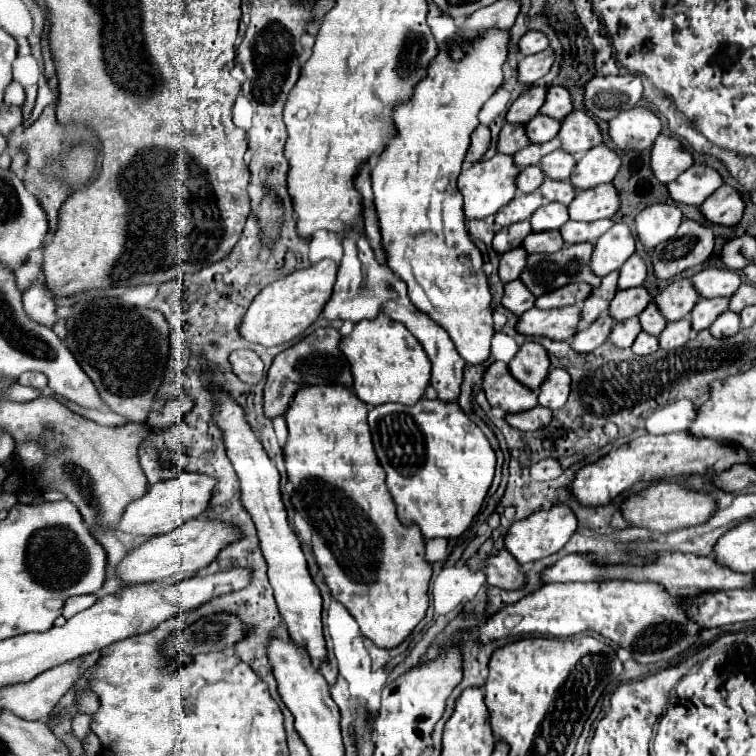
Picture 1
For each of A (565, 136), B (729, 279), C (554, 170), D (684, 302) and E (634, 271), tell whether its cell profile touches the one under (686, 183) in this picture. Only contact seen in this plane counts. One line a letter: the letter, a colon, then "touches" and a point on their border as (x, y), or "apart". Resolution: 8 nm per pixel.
A: apart
B: apart
C: apart
D: apart
E: apart

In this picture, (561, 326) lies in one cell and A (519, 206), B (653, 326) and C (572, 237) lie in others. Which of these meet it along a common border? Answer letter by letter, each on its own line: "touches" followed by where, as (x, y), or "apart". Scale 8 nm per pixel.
A: apart
B: apart
C: apart

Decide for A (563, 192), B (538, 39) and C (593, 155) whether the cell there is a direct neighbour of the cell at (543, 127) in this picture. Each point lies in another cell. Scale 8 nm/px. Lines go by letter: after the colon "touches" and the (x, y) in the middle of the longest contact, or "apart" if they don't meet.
A: apart
B: apart
C: apart

